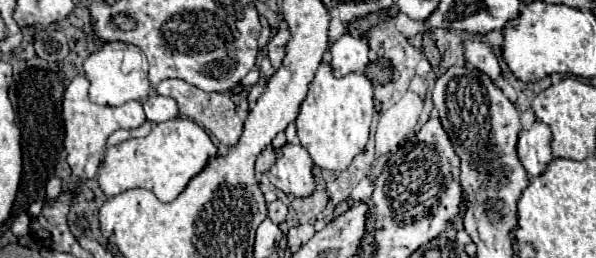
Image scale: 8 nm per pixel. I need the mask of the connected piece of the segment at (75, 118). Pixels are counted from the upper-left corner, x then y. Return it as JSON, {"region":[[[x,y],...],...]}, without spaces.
{"region":[[[77,74],[63,94],[63,122],[65,122],[65,152],[67,152],[67,164],[75,176],[81,180],[91,180],[97,174],[99,162],[105,152],[107,138],[119,130],[119,128],[139,128],[145,122],[145,114],[141,108],[141,102],[127,102],[123,106],[97,106],[87,96],[89,80],[81,74]]]}

